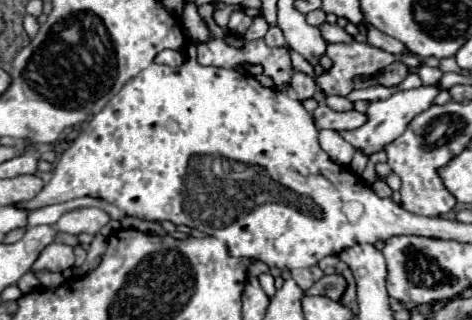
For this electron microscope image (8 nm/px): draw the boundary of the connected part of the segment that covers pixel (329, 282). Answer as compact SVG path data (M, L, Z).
M331 274L331 276L323 276L323 278L315 284L315 288L321 290L323 296L329 296L331 300L339 302L341 296L345 294L347 280L345 280L341 274Z

